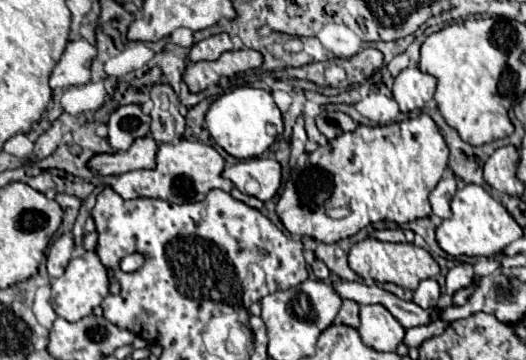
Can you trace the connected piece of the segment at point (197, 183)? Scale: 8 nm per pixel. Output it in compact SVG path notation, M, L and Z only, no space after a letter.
M182 139L176 145L162 143L158 147L154 169L138 169L138 171L122 173L116 177L112 189L122 199L156 197L156 199L166 199L170 203L194 203L194 201L202 201L210 189L222 189L230 193L234 185L222 177L222 169L224 169L224 159L214 147L204 145L200 141Z

